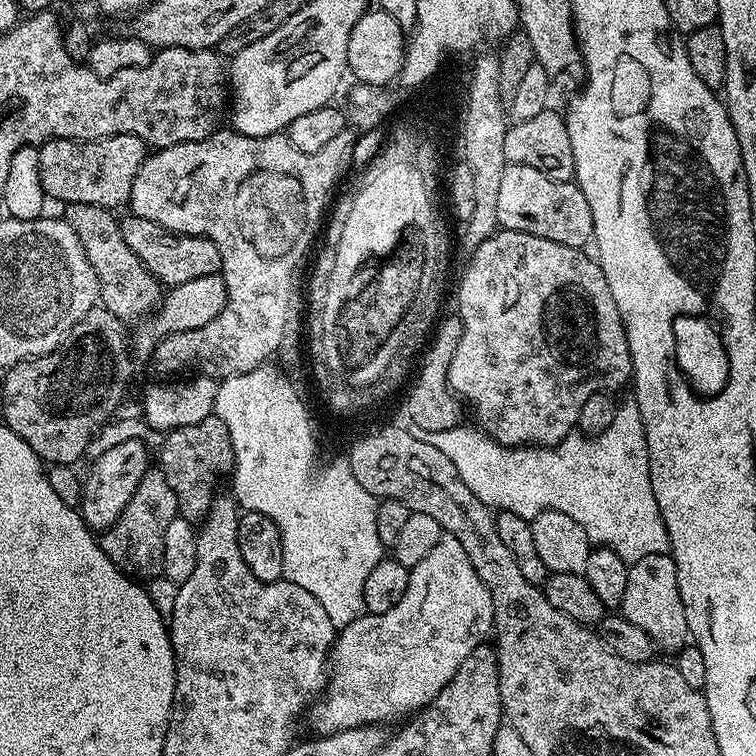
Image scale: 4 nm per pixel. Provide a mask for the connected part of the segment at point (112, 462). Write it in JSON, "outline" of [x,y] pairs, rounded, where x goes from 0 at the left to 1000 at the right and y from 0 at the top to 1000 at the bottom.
{"outline":[[[189,582],[160,585],[156,590],[147,591],[134,604],[120,610],[122,620],[116,630],[110,631],[111,660],[103,673],[111,692],[122,700],[123,705],[136,706],[156,685],[161,685],[161,675],[167,675],[167,664],[177,659],[177,648],[183,648],[183,638],[197,622],[196,610],[198,593]]]}

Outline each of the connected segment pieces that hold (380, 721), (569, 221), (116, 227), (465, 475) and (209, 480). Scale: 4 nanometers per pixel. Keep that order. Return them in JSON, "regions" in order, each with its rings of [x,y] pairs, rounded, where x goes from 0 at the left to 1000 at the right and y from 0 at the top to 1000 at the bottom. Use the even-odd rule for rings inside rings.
{"regions":[[[[587,706],[582,716],[540,758],[537,786],[532,796],[499,815],[483,812],[448,832],[437,864],[437,893],[426,919],[406,938],[405,954],[418,974],[435,974],[452,966],[485,958],[512,959],[512,952],[549,944],[569,930],[601,897],[606,881],[622,870],[632,853],[642,851],[652,835],[648,780],[632,765],[611,717]]],[[[668,217],[659,250],[656,295],[663,303],[728,315],[728,320],[743,320],[743,325],[776,329],[784,316],[786,294],[775,257],[770,257],[757,238],[738,241],[733,235],[722,235],[722,230],[706,225],[706,220]]],[[[91,270],[87,280],[90,280],[87,290],[91,299],[103,312],[103,320],[108,320],[108,331],[114,331],[114,341],[119,347],[119,352],[124,352],[124,362],[132,374],[131,401],[135,406],[146,410],[146,415],[151,415],[157,423],[165,426],[180,426],[194,419],[206,403],[213,401],[214,377],[204,368],[204,362],[198,362],[198,357],[193,357],[193,352],[188,352],[188,347],[177,336],[177,331],[172,331],[172,325],[167,325],[165,317],[161,316],[159,291],[148,287],[152,284],[144,276],[132,275],[127,270]]],[[[831,526],[827,534],[821,533],[815,541],[812,556],[795,573],[788,575],[754,574],[743,585],[731,587],[728,593],[661,587],[653,578],[647,577],[644,571],[630,563],[626,563],[626,566],[610,563],[595,569],[554,569],[553,575],[558,579],[558,585],[569,585],[569,590],[585,595],[585,601],[590,601],[590,606],[595,606],[595,611],[601,611],[601,622],[606,622],[606,632],[611,632],[611,638],[616,638],[616,643],[627,653],[627,659],[636,661],[644,672],[664,677],[679,677],[700,690],[712,680],[738,675],[743,680],[759,685],[759,690],[765,690],[765,696],[770,696],[770,701],[775,701],[775,712],[782,714],[784,721],[812,728],[817,733],[817,738],[823,738],[831,747],[844,743],[844,738],[860,738],[860,733],[880,733],[885,729],[884,702],[878,694],[876,680],[870,675],[865,648],[860,643],[860,611],[857,610],[857,591],[854,590],[854,569],[849,563],[849,548],[844,542],[840,528]]],[[[282,548],[257,562],[231,566],[218,575],[209,599],[209,618],[214,627],[220,627],[225,648],[230,648],[237,681],[255,690],[269,688],[287,655],[286,639],[290,638],[291,630],[300,631],[312,615],[304,569],[299,569],[299,558],[294,558],[294,553]]]]}

